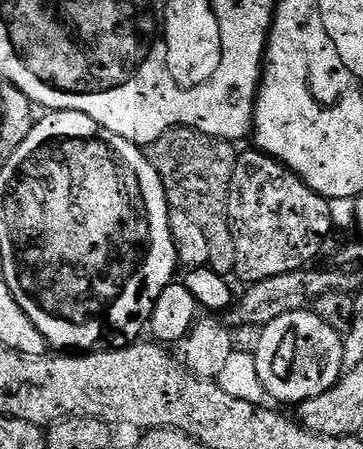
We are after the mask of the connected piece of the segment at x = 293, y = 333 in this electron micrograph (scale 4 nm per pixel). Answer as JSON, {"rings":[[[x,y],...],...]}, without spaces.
{"rings":[[[313,310],[284,314],[284,318],[276,318],[276,322],[265,325],[260,335],[258,349],[253,349],[252,355],[267,397],[275,396],[286,404],[297,406],[303,400],[324,394],[341,378],[343,337]]]}

